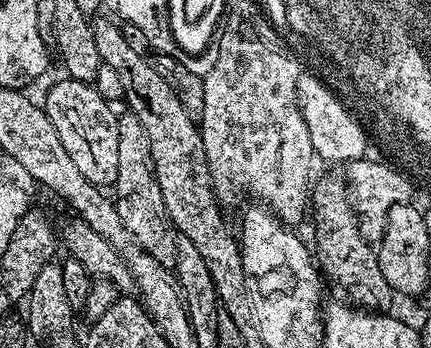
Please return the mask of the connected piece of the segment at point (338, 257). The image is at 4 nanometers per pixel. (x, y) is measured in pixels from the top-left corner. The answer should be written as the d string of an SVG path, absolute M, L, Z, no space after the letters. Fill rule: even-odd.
M323 177L314 182L309 193L309 209L315 212L315 245L313 241L313 256L321 270L322 276L336 289L338 296L352 306L365 309L369 313L390 314L397 300L395 290L389 287L385 275L381 275L381 263L378 252L373 248L372 242L365 240L359 230L359 219L351 208L351 198L347 195L344 182L334 181L331 177Z

